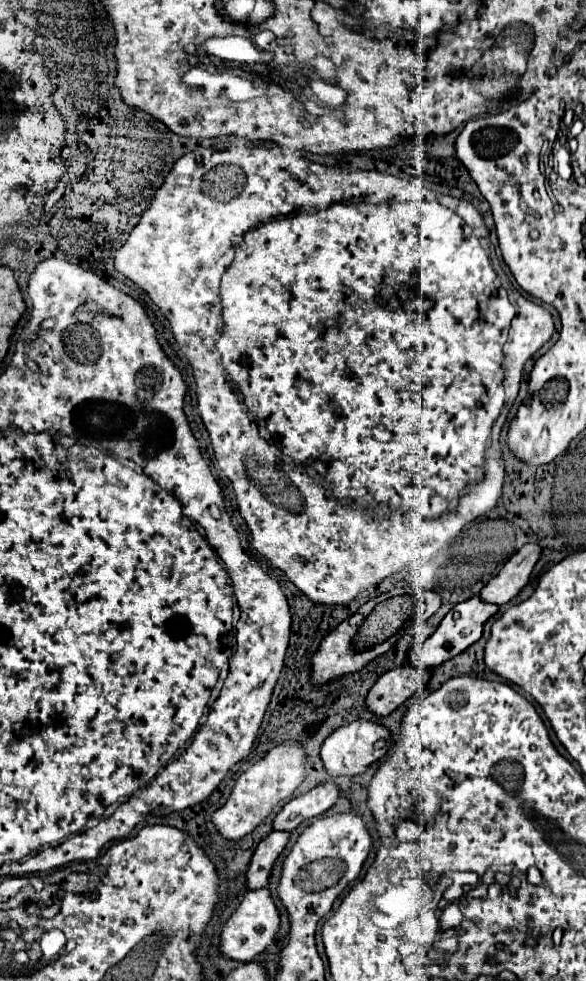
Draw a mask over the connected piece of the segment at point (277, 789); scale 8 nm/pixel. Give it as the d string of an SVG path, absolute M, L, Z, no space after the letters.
M285 742L269 750L259 762L255 762L247 772L243 772L233 788L229 800L213 812L211 822L223 840L239 840L251 834L281 802L287 800L305 776L305 750L297 742Z

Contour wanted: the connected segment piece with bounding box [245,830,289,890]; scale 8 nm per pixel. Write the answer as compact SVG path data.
M271 832L267 838L263 838L259 842L259 846L255 848L245 880L247 880L247 890L259 890L265 888L269 884L269 872L273 862L277 860L277 856L283 852L285 844L289 840L287 832Z

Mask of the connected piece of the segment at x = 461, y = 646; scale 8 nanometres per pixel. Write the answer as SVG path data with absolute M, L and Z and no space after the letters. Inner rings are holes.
M473 596L457 606L453 606L447 616L441 620L441 624L437 626L437 630L433 632L433 636L429 636L423 646L421 652L417 654L409 654L409 664L413 664L417 670L431 670L451 658L455 658L457 654L461 654L463 650L467 650L471 644L475 644L481 634L483 634L483 624L497 612L495 604L485 604L479 596Z

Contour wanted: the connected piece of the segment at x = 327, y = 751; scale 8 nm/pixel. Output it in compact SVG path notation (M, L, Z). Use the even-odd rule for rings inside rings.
M355 720L347 726L341 726L335 730L333 736L329 736L321 746L321 760L327 770L327 776L355 776L361 774L367 766L377 762L385 756L389 748L389 730L377 722L367 720Z

